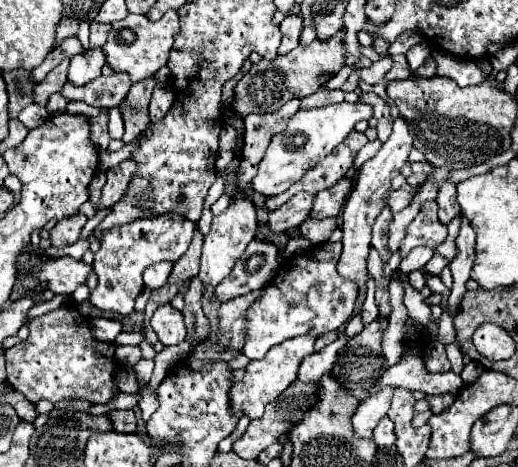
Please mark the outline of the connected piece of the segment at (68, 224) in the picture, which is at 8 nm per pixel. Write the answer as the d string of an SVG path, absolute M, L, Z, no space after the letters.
M82 213L72 215L72 219L62 219L56 223L56 227L50 231L50 243L54 247L68 247L78 241L82 227L86 225L86 217Z

